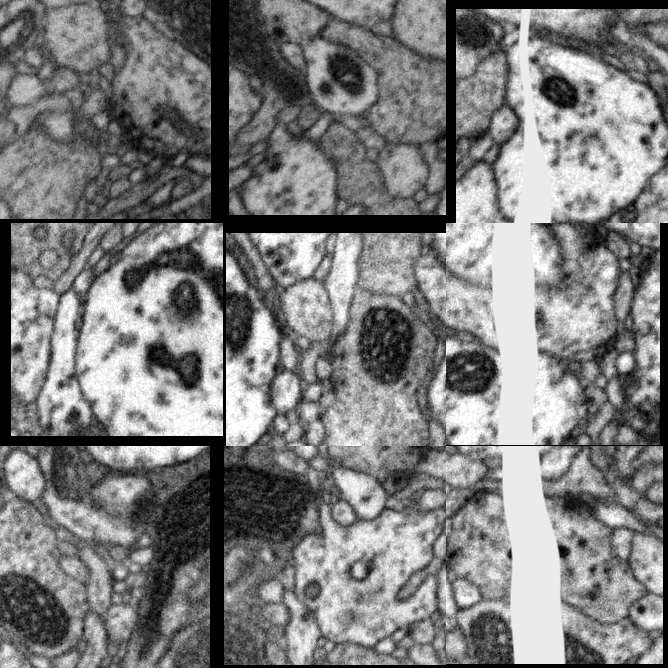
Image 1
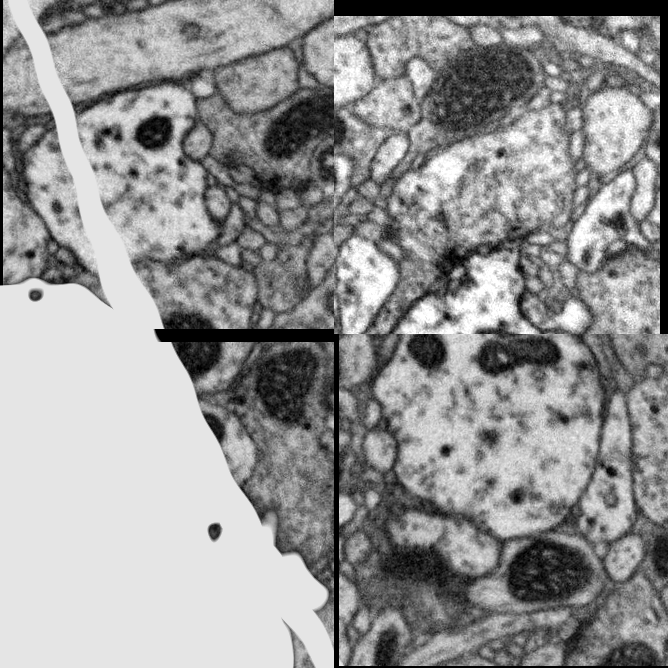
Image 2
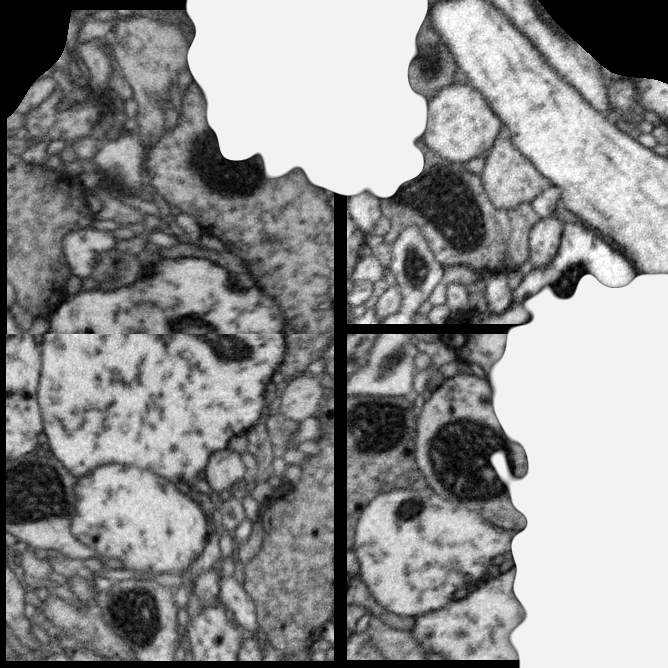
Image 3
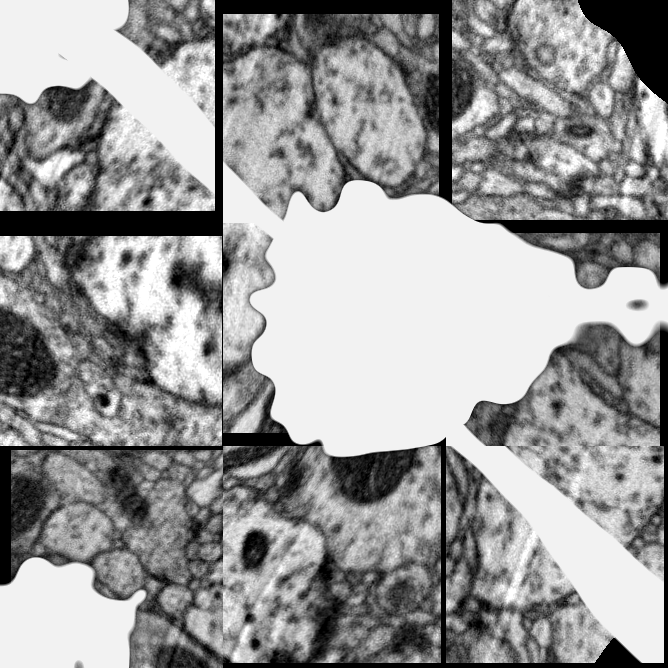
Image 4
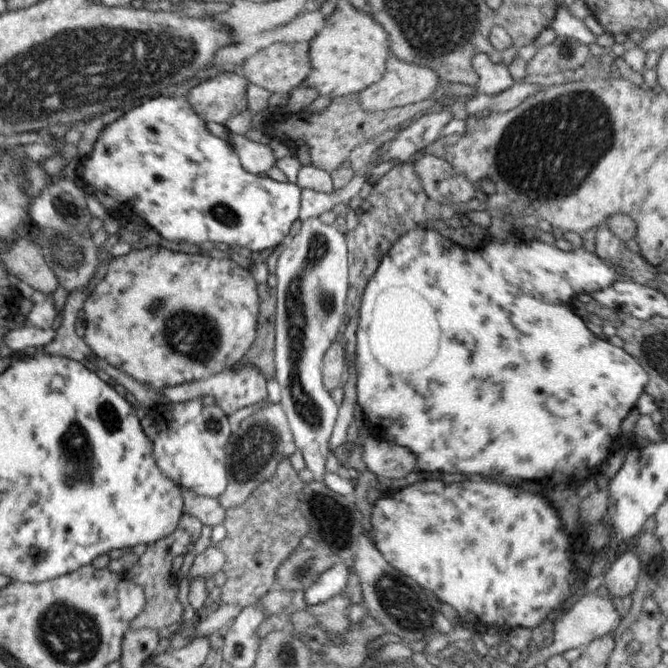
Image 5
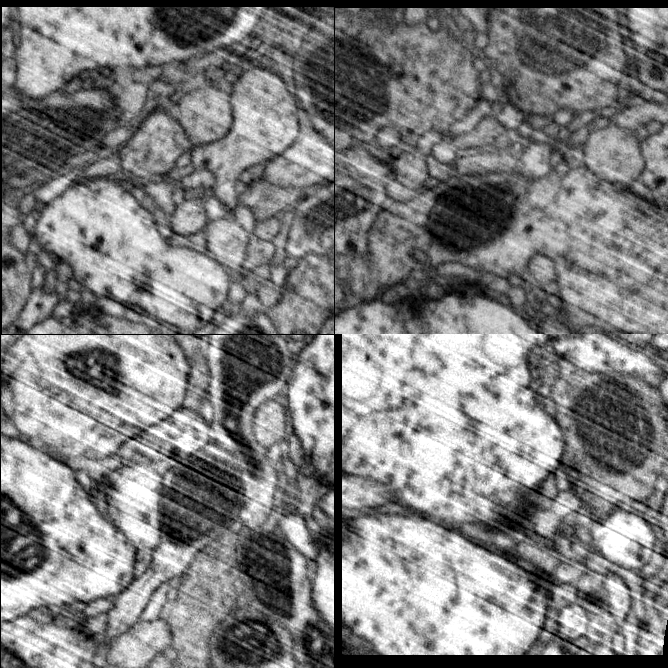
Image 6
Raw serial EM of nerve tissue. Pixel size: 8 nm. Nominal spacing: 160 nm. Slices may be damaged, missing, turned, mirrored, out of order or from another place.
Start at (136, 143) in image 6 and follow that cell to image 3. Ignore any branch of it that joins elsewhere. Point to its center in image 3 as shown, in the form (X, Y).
(544, 238)

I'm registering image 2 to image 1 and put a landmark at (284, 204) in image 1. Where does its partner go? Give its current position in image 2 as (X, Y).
(381, 286)

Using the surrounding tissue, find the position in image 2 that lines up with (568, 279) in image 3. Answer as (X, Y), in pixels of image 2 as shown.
(158, 143)

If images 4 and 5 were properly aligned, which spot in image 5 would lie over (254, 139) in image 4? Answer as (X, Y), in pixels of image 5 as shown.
(530, 404)

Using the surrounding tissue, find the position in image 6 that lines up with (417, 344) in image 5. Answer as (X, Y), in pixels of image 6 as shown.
(368, 383)

